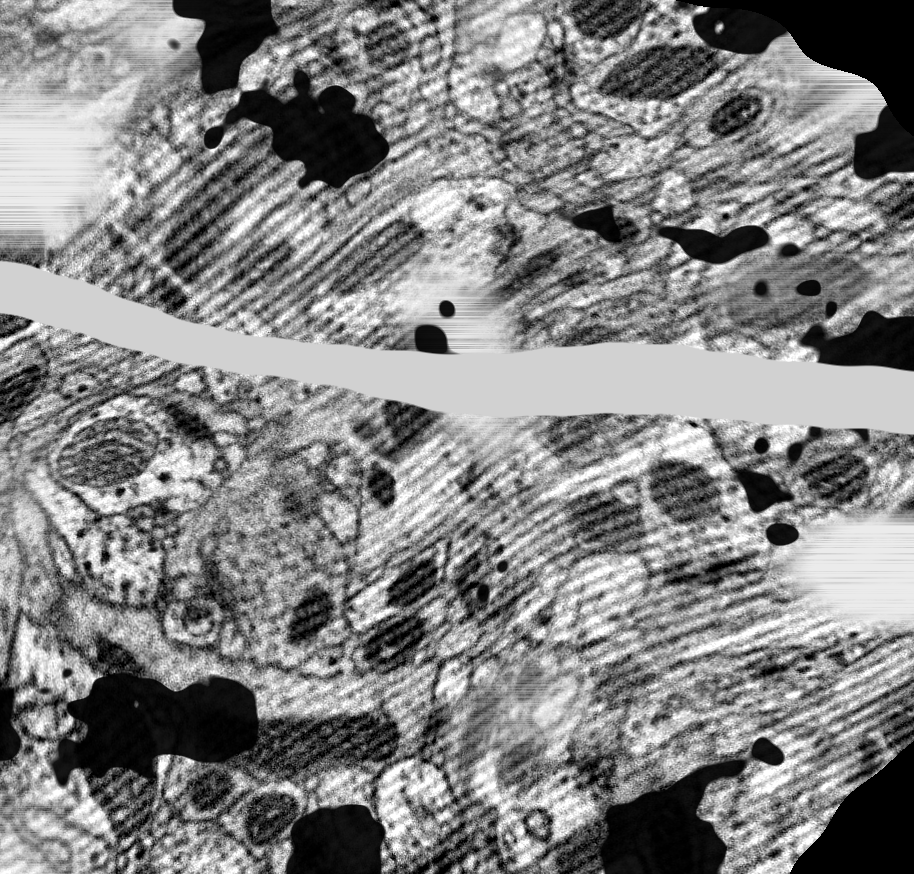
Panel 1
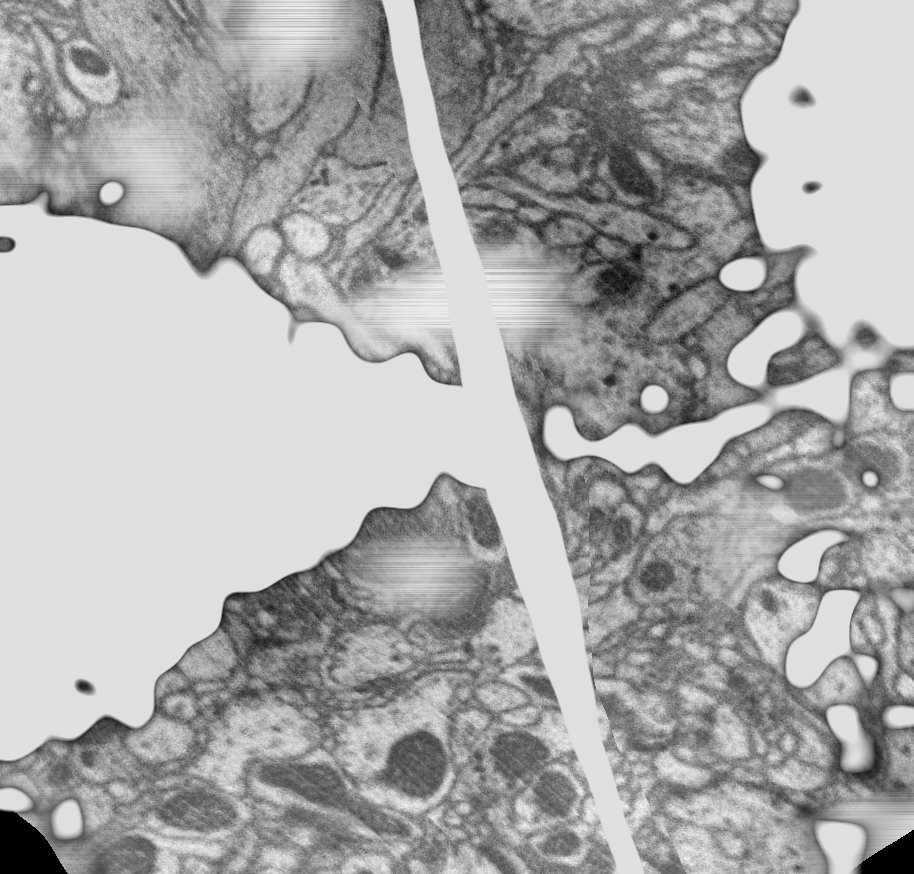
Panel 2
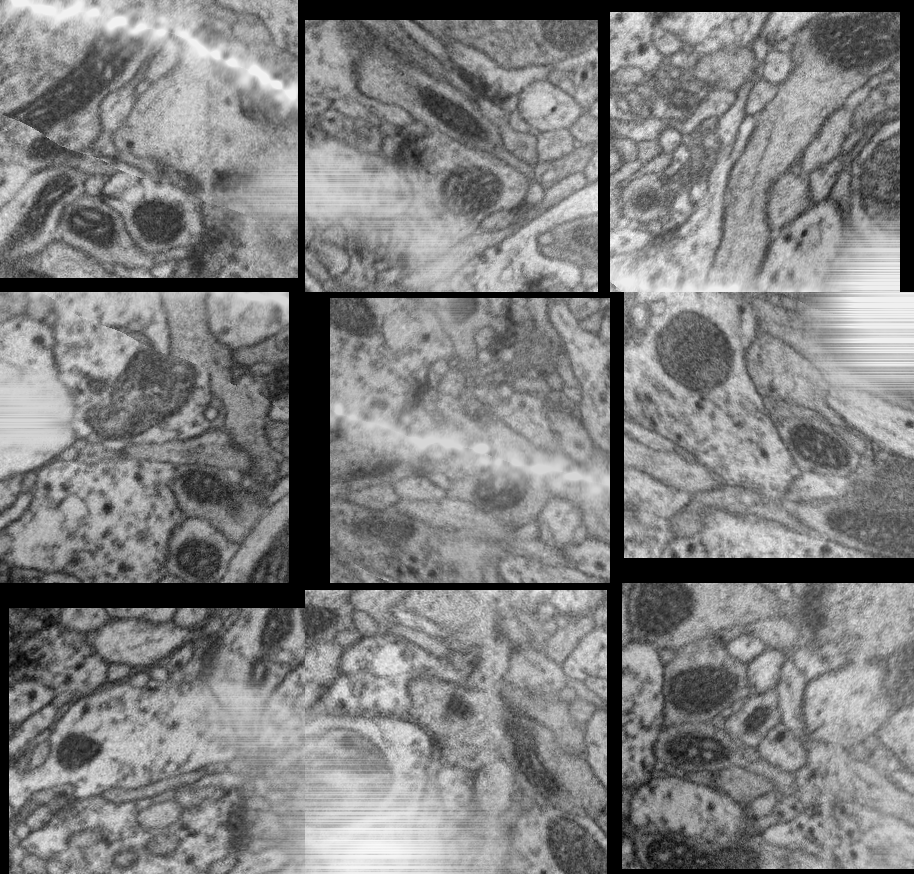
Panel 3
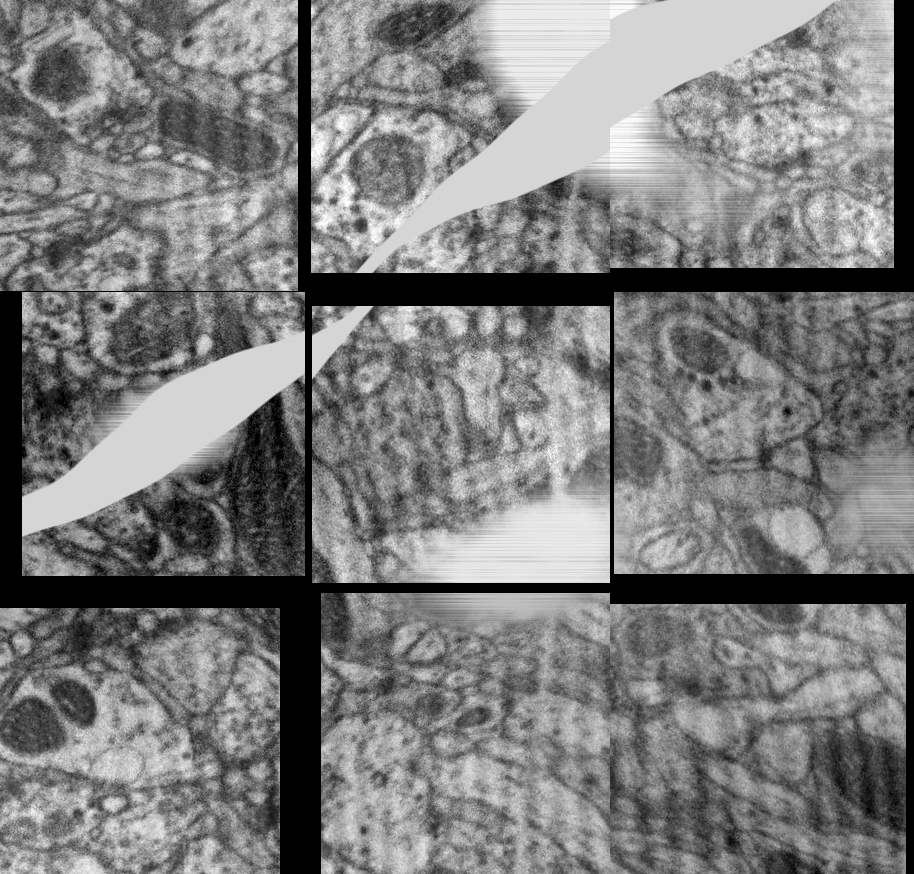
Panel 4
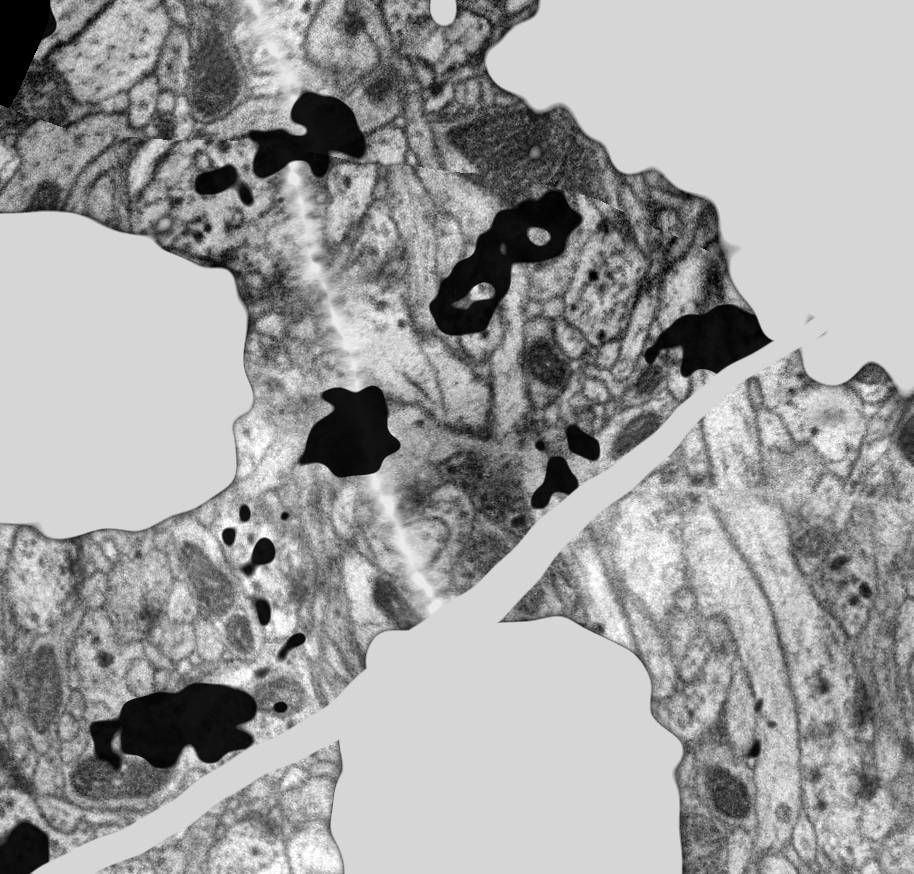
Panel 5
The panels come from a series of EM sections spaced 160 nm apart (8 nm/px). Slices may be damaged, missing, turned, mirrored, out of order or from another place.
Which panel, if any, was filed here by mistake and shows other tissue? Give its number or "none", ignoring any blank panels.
2

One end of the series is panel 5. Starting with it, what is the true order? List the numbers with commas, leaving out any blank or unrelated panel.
5, 4, 1, 3

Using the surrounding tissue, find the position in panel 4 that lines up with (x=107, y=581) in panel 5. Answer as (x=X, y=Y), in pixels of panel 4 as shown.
(x=774, y=211)

